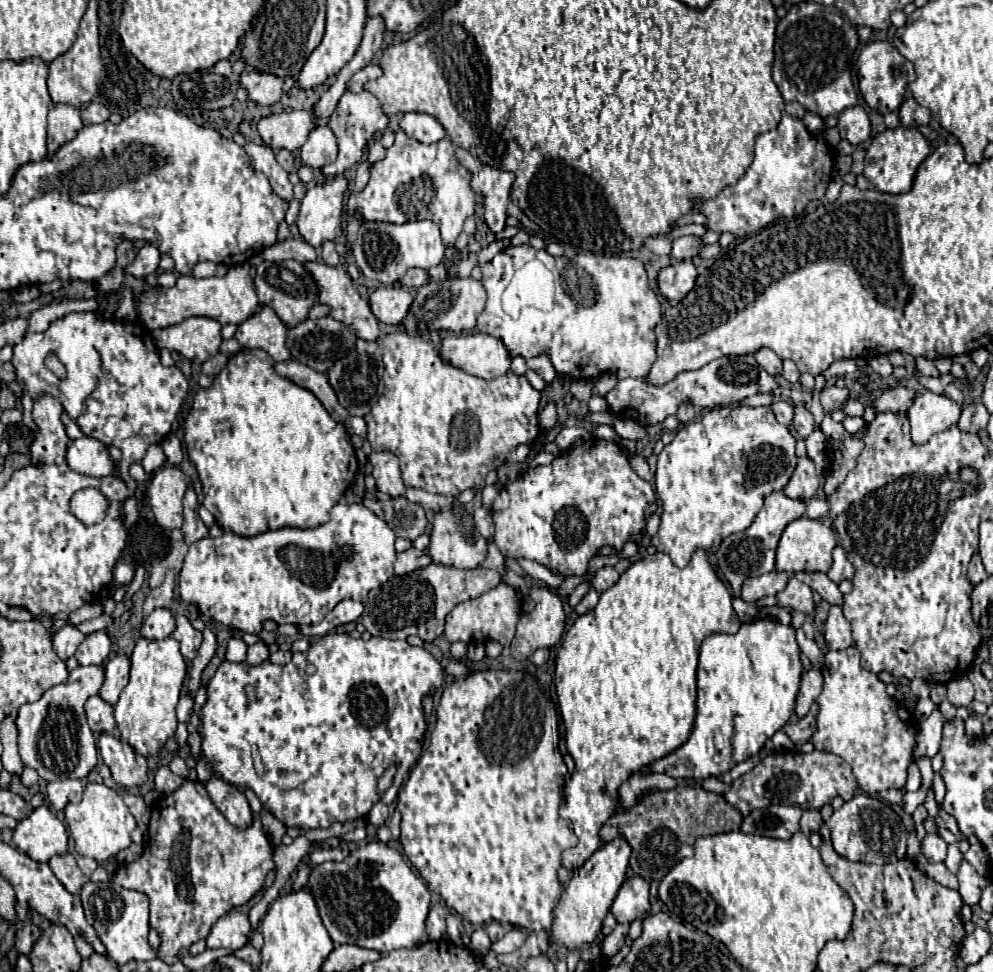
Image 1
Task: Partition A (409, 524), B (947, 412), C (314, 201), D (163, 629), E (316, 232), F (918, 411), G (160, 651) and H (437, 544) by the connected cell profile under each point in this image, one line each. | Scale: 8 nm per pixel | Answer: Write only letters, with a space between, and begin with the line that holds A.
A
B F
C E
D
G
H

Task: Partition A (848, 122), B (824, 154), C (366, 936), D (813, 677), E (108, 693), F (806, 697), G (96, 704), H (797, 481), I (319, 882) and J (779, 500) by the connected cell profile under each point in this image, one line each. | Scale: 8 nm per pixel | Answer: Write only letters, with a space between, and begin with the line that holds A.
A
B
C I
D F
E
G
H
J

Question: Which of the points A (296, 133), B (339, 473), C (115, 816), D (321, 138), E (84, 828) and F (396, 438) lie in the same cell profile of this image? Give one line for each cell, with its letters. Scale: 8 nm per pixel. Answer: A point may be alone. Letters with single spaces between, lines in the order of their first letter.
A
B
C E
D
F

